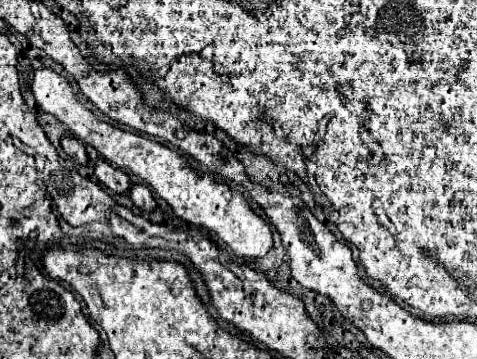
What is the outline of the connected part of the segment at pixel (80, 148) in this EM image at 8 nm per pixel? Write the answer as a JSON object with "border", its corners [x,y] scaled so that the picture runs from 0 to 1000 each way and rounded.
{"border":[[[130,384],[130,412],[134,412],[134,423],[138,423],[155,451],[164,451],[168,462],[184,462],[184,457],[189,457],[189,446],[184,446],[184,435],[180,435],[176,401],[164,396],[159,384]]]}

